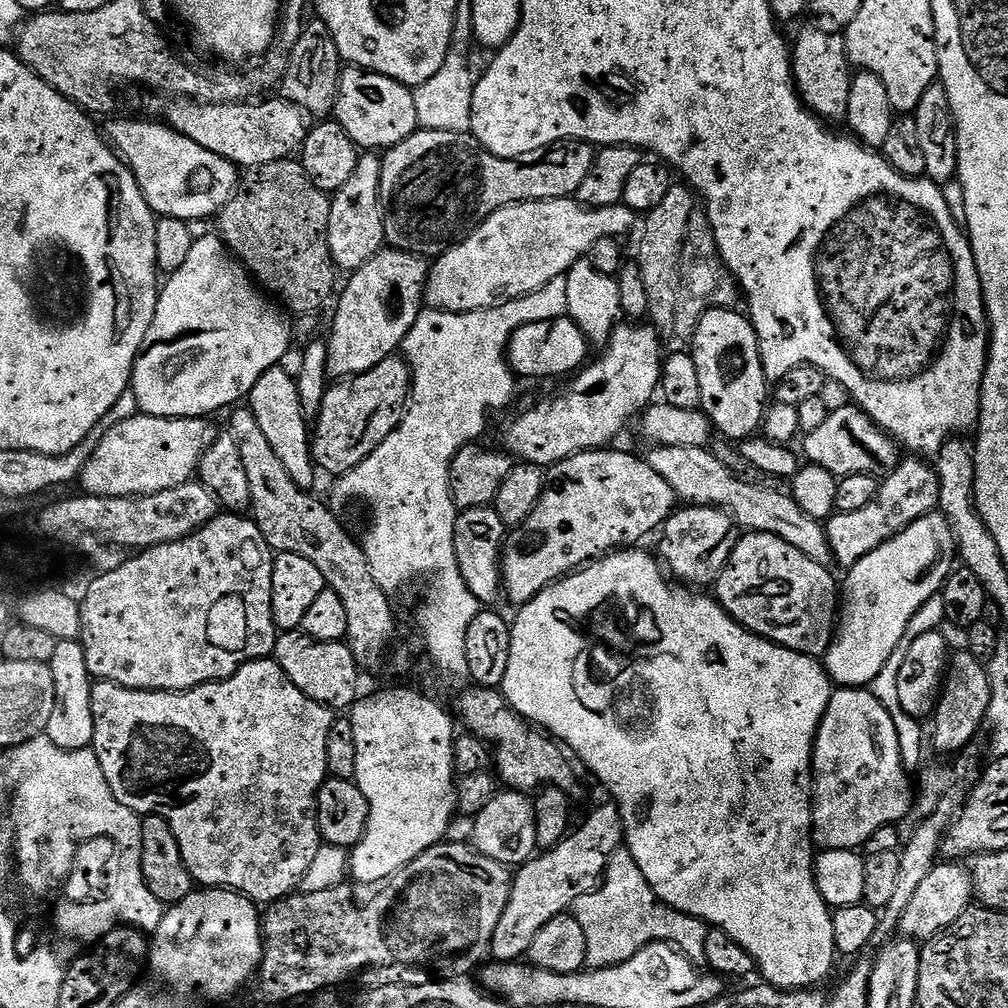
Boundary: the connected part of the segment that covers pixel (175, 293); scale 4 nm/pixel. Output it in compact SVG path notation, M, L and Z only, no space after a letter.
M212 234L212 236L197 235L192 241L190 255L186 257L185 264L178 271L171 273L165 280L168 281L165 284L163 281L156 298L154 322L150 322L150 330L146 330L146 338L140 347L140 354L136 358L136 364L132 368L130 391L136 396L137 409L145 416L163 416L166 419L190 419L192 417L208 418L211 412L220 412L223 408L229 407L228 409L231 409L233 406L239 405L254 390L254 382L258 382L258 378L262 378L262 374L266 374L266 370L277 367L282 354L286 354L289 348L293 347L293 325L290 323L289 317L257 287L248 269L228 251L228 247L216 234Z

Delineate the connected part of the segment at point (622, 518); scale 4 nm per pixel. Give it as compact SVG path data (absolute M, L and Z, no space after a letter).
M593 450L580 452L553 464L546 472L544 493L526 523L507 533L500 554L500 583L503 595L515 606L529 604L542 590L569 576L577 568L607 556L609 552L628 550L639 540L663 528L664 521L676 511L678 501L670 482L654 474L647 459L628 452Z

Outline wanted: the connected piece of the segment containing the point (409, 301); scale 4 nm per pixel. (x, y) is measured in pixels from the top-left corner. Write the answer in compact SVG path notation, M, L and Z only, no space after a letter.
M382 250L366 266L347 277L348 285L339 293L335 301L336 313L332 316L332 333L326 336L328 341L328 374L332 378L347 378L357 376L382 362L388 356L397 355L403 345L406 334L414 326L425 307L424 287L429 272L429 261L422 256L415 256L409 252Z

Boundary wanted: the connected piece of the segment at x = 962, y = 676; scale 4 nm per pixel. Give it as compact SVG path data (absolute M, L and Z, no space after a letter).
M967 650L951 653L942 691L936 701L936 748L940 752L959 753L977 739L980 723L985 723L992 697L992 687L985 661L974 658Z

